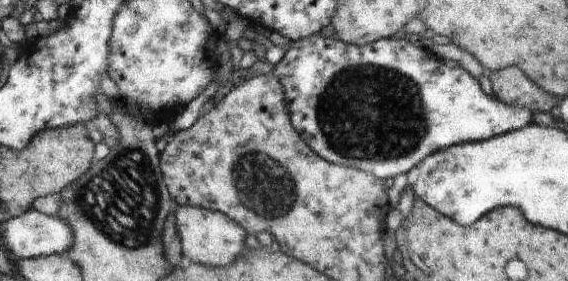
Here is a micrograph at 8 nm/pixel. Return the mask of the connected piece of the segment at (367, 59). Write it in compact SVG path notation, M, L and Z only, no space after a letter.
M313 34L312 37L291 41L289 44L282 46L282 48L285 50L285 57L274 65L273 74L281 80L281 84L285 88L287 108L291 115L293 126L302 135L305 142L323 159L334 164L340 164L340 166L352 166L358 168L358 170L370 172L370 174L377 175L378 178L394 179L398 174L408 173L410 169L416 168L430 154L448 149L450 146L488 140L492 136L512 133L515 130L524 128L524 126L534 124L534 111L530 110L528 106L510 106L507 103L488 98L488 94L482 92L479 82L472 78L470 73L463 69L460 64L458 68L450 68L450 66L444 64L444 60L436 60L436 56L432 51L420 50L418 46L410 44L405 39L379 39L369 45L356 46L342 42L336 37L324 38L321 35Z

